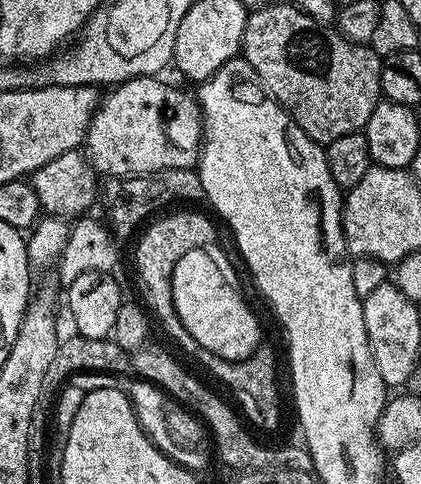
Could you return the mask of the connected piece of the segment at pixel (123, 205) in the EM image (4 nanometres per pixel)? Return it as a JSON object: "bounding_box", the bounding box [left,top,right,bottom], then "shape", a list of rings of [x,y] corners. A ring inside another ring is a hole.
{"bounding_box":[102,167,205,242],"shape":[[[195,167],[167,168],[161,172],[150,172],[146,176],[109,175],[105,180],[108,181],[105,184],[103,181],[102,184],[102,204],[104,200],[105,212],[103,215],[106,217],[106,223],[113,237],[120,242],[128,239],[131,241],[145,221],[172,206],[167,204],[172,204],[175,200],[203,201],[205,199],[200,173]],[[159,208],[164,209],[159,210]]]}

